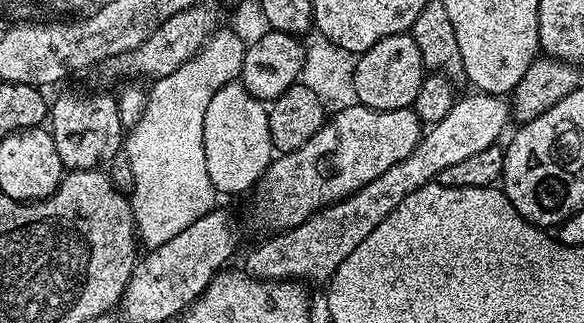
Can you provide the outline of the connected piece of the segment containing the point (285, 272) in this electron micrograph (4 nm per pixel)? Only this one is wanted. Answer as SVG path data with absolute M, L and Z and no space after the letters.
M471 92L457 97L456 102L442 116L442 120L431 123L423 131L420 143L404 160L398 160L378 180L370 180L362 188L358 188L351 196L341 202L332 202L318 212L314 212L302 224L283 232L273 233L265 242L260 242L248 254L247 273L253 278L269 280L305 280L327 283L332 273L410 196L410 192L418 192L428 182L435 182L442 168L450 168L450 164L458 164L477 152L497 145L501 140L500 133L510 123L510 106L499 94Z

